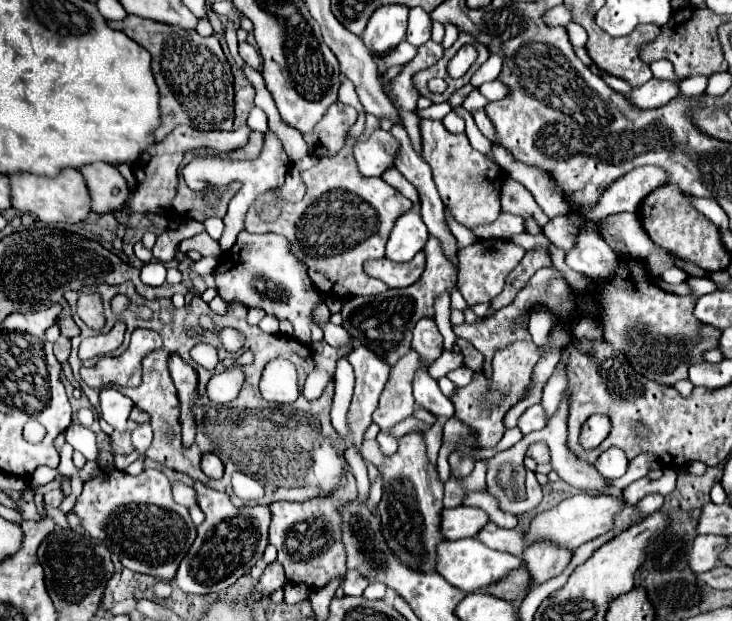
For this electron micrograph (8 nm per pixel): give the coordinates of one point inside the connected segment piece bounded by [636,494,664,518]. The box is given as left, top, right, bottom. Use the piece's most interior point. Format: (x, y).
(654, 501)

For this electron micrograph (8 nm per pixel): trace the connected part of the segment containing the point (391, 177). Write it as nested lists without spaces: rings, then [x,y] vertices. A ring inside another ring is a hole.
[[[386,168],[384,172],[382,172],[382,176],[380,176],[384,182],[388,182],[392,188],[396,188],[402,196],[406,196],[406,198],[410,198],[412,202],[418,202],[418,198],[416,198],[416,190],[412,190],[412,184],[396,170],[396,168]]]

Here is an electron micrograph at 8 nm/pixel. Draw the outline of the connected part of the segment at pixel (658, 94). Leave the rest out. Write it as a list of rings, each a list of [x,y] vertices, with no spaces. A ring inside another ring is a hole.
[[[602,74],[602,80],[616,92],[624,94],[626,100],[630,102],[630,106],[638,108],[638,110],[656,110],[664,104],[668,104],[676,94],[678,94],[678,84],[674,82],[662,82],[652,78],[650,82],[642,84],[642,86],[632,86],[630,82],[610,76],[610,74]]]

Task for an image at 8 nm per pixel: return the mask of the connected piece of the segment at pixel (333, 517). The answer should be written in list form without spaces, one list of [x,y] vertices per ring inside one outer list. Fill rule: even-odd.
[[[349,467],[345,468],[347,482],[324,498],[304,502],[272,502],[270,504],[270,544],[278,548],[278,562],[286,570],[288,582],[302,582],[312,590],[328,586],[334,578],[346,576],[344,548],[340,546],[340,506],[357,498],[356,480]]]

